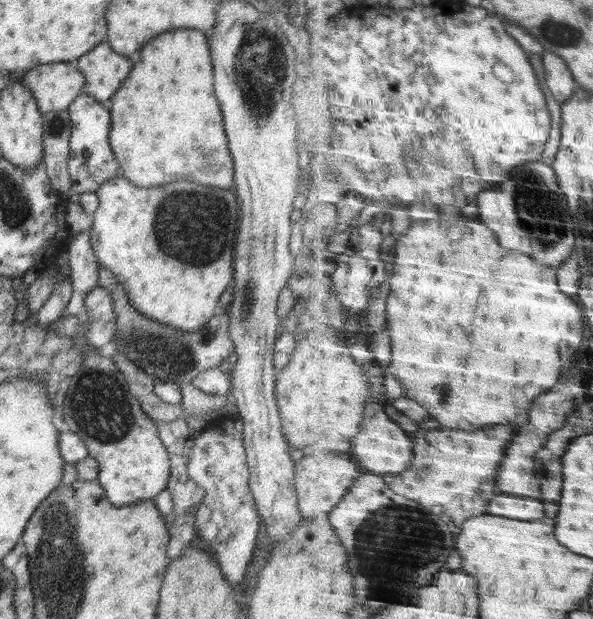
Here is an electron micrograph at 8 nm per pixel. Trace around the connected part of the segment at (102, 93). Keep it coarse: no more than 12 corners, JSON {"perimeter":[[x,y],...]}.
{"perimeter":[[103,42],[77,58],[81,92],[107,103],[134,66]]}

